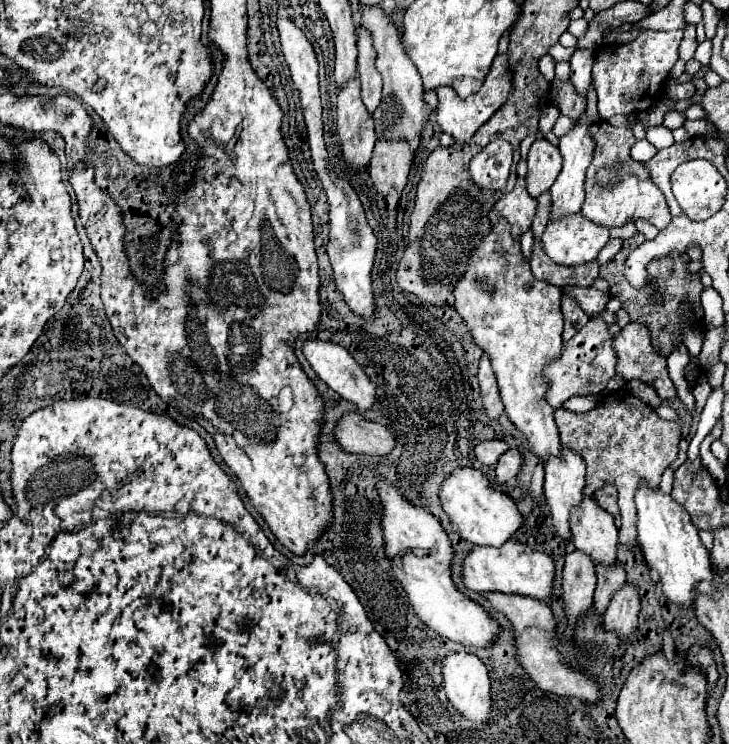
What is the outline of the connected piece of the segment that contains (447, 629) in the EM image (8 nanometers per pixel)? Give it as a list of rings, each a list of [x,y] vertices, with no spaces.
[[[380,479],[378,499],[382,503],[382,533],[384,533],[384,553],[390,561],[390,567],[406,591],[414,613],[432,627],[438,635],[456,641],[464,647],[488,647],[492,637],[498,635],[498,623],[488,617],[488,613],[468,597],[464,597],[450,579],[450,559],[452,559],[452,543],[444,533],[440,521],[424,511],[422,507],[414,507],[390,485]]]

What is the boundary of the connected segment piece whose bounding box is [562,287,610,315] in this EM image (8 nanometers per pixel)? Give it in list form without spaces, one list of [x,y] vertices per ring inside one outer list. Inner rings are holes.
[[[566,287],[566,289],[562,289],[562,295],[574,297],[578,301],[580,309],[584,309],[588,315],[602,311],[606,301],[610,299],[606,293],[592,289],[592,287]]]

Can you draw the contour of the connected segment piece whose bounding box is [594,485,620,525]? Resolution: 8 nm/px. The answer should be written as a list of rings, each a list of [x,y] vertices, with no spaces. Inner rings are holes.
[[[606,485],[600,491],[596,491],[594,493],[594,501],[614,517],[616,525],[620,525],[620,511],[618,511],[618,503],[616,503],[616,489],[614,489],[614,485]]]

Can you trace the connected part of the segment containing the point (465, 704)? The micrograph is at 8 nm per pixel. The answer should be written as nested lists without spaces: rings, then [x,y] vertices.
[[[448,651],[442,657],[442,677],[444,691],[450,703],[468,719],[476,723],[488,723],[490,719],[490,679],[484,661],[468,651]]]

